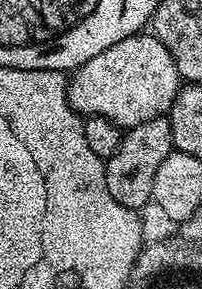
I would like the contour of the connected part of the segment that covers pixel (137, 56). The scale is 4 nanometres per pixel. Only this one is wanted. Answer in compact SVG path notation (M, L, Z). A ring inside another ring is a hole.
M139 33L116 41L112 49L104 49L92 61L84 61L69 76L66 96L70 108L79 115L104 117L117 127L129 129L166 115L176 101L179 86L180 76L172 53L164 49L153 33Z

